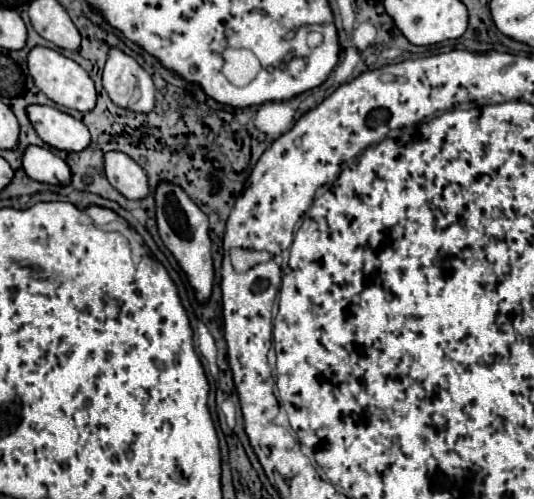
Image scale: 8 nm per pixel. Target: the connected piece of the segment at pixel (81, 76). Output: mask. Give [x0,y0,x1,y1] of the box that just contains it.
[27,46,97,110]

